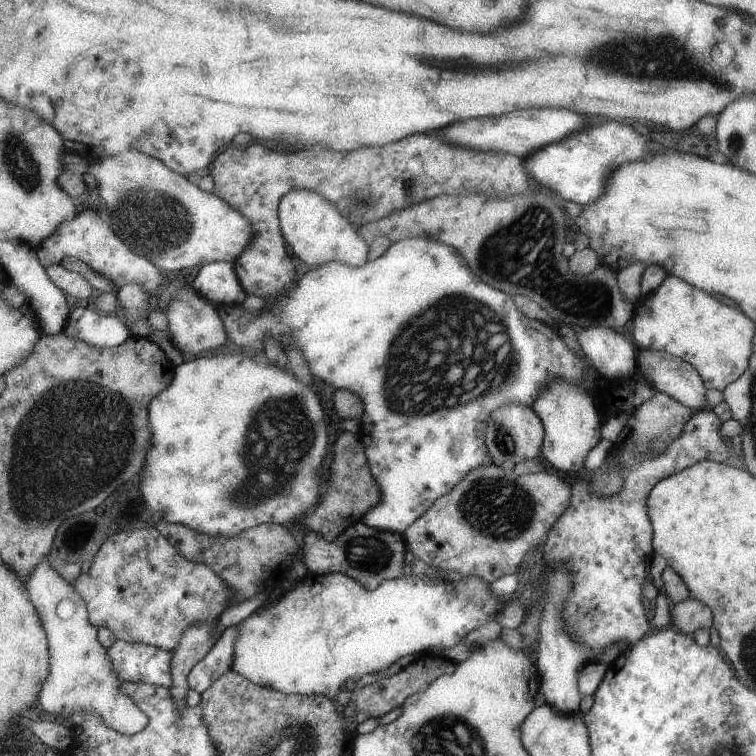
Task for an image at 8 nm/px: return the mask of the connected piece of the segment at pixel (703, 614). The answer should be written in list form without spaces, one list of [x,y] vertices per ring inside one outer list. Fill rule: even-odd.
[[[689,596],[669,608],[670,622],[681,632],[693,635],[698,628],[709,628],[712,625],[712,612],[699,600]]]

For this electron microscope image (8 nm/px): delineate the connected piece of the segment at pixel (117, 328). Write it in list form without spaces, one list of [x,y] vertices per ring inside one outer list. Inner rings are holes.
[[[76,306],[69,314],[62,333],[99,348],[120,345],[129,336],[129,330],[119,315],[107,316],[83,306]]]

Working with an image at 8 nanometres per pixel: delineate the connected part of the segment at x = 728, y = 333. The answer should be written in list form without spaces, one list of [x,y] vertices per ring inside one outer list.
[[[667,276],[651,294],[637,300],[630,324],[633,325],[631,338],[633,337],[632,342],[636,350],[659,350],[681,358],[695,368],[706,389],[715,388],[722,391],[727,385],[731,385],[748,368],[748,360],[753,352],[751,340],[755,334],[755,324],[743,312],[721,304],[707,292],[697,290],[675,276]]]

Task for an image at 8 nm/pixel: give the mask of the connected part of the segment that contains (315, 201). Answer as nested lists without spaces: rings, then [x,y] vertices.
[[[303,189],[289,190],[289,194],[284,194],[280,201],[280,226],[281,234],[284,235],[285,242],[289,242],[291,252],[307,268],[321,266],[329,261],[358,267],[367,261],[369,247],[364,237],[324,195]]]

